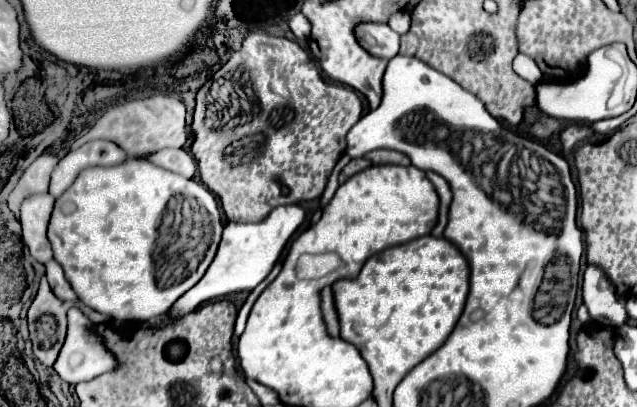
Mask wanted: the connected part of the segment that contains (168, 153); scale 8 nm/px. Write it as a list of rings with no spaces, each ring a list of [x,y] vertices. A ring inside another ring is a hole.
[[[161,148],[161,150],[145,156],[145,160],[161,166],[165,170],[171,170],[175,174],[181,174],[185,178],[193,178],[193,174],[197,170],[193,156],[183,148]]]

